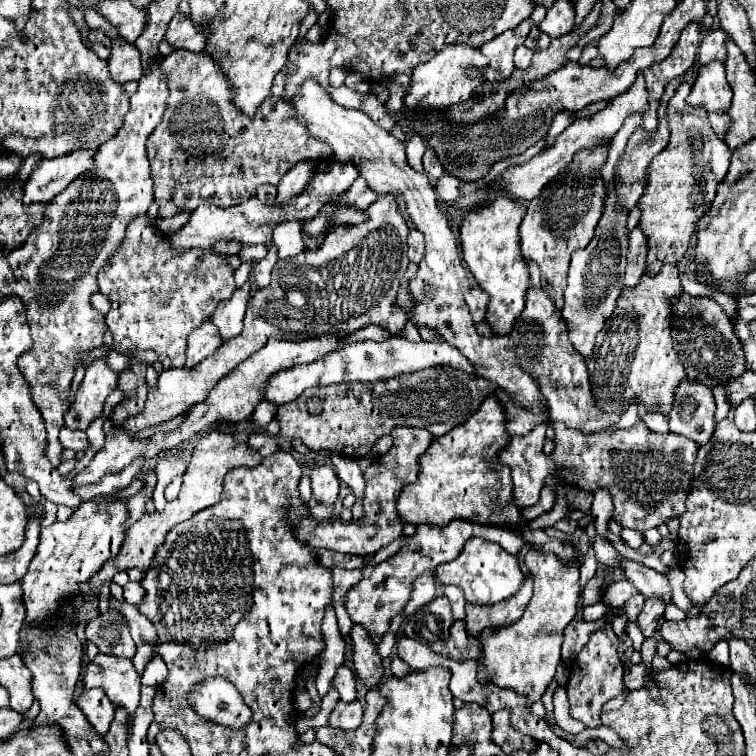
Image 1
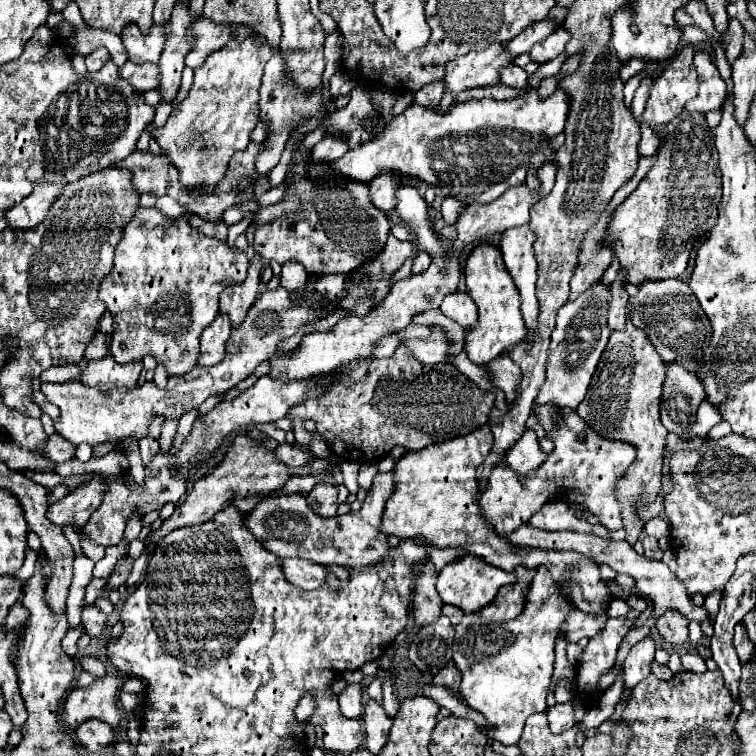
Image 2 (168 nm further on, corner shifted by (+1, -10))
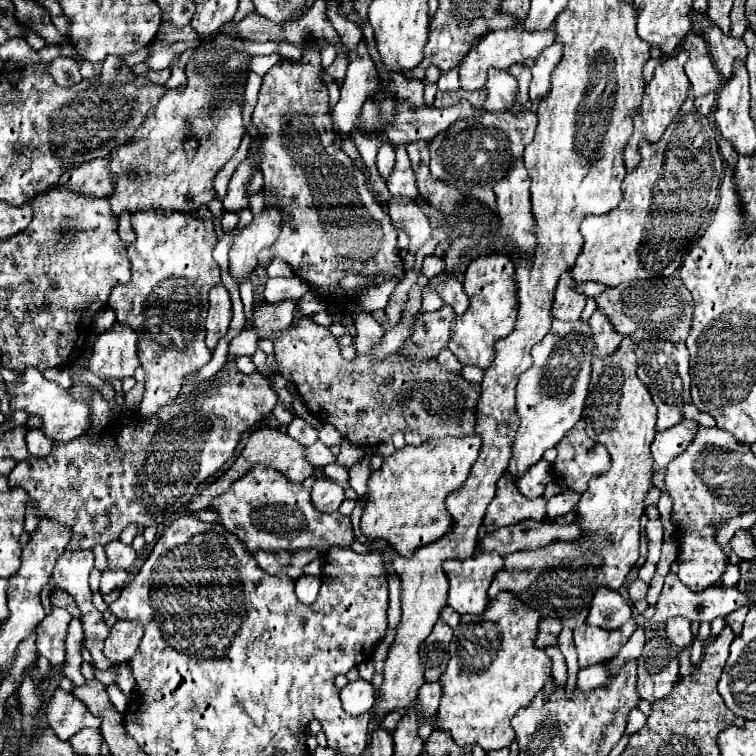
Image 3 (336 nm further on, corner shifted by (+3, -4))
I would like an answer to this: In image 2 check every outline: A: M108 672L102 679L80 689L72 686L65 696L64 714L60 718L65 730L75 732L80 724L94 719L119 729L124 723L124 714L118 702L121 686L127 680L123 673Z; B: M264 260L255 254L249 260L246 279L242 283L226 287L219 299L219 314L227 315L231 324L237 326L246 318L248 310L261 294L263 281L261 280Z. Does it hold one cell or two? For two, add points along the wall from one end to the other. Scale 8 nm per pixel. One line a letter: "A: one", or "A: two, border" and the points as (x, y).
A: one
B: one

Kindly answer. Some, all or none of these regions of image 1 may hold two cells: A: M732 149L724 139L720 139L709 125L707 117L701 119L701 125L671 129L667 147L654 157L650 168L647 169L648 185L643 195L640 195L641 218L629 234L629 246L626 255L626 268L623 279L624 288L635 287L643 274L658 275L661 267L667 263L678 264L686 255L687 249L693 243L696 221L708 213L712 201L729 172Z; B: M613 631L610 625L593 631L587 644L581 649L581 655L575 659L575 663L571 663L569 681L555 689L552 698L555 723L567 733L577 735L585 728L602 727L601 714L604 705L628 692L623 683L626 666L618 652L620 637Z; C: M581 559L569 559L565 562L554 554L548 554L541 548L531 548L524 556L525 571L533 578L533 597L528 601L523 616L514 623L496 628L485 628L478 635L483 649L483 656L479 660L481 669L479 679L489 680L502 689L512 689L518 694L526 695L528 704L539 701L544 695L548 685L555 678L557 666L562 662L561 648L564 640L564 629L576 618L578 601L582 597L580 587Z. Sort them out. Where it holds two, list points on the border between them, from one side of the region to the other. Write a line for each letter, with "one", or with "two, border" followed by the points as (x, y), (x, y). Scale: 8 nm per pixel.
A: two, border (640, 224), (639, 226), (644, 232), (647, 242), (646, 273)
B: two, border (564, 686), (570, 713), (585, 727)
C: one

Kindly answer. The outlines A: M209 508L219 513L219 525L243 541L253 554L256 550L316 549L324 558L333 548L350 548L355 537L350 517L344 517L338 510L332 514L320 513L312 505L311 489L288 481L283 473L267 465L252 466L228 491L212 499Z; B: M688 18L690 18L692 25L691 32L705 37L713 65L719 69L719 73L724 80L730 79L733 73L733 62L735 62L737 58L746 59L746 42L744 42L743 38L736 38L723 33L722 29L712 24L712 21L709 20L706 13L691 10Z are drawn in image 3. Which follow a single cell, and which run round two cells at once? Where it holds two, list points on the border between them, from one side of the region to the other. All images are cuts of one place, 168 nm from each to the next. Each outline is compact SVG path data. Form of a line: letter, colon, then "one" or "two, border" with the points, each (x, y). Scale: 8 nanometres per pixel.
A: one
B: one

